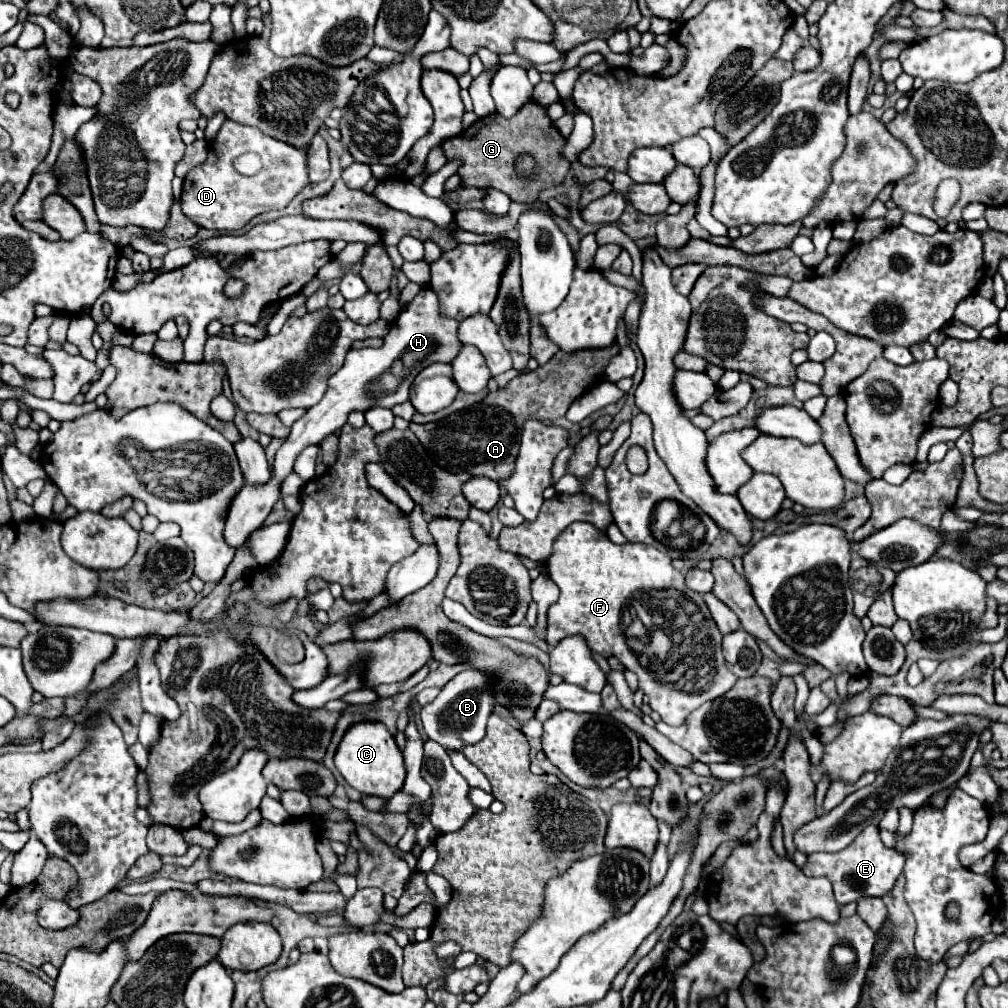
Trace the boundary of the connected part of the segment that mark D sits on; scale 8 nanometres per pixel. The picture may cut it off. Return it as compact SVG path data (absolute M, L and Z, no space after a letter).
M226 119L218 135L208 143L206 161L184 177L182 211L198 227L236 231L264 211L284 209L308 183L304 151L262 135L256 127Z

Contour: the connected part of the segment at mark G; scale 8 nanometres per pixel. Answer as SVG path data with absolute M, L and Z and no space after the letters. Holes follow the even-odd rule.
M530 101L510 119L496 117L496 113L478 119L460 135L446 139L444 153L448 159L460 157L464 161L464 165L458 169L458 175L462 177L462 187L492 187L506 193L512 201L532 203L538 199L538 193L542 189L560 185L564 181L570 169L570 163L558 155L564 143L566 139L554 127L546 109ZM520 155L532 155L536 161L536 169L530 179L520 177L514 171L514 163Z

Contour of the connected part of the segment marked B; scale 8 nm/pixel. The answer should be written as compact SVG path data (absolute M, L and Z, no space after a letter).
M466 669L456 675L432 703L422 707L420 717L424 737L440 743L446 751L462 751L464 745L478 743L486 733L486 719L490 717L494 703L494 695L488 681L490 679L476 669Z

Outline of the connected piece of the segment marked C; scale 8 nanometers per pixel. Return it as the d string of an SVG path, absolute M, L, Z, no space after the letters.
M356 723L352 725L334 757L336 769L342 773L346 783L360 791L362 795L376 795L380 799L390 799L404 783L404 759L394 737L382 723Z

